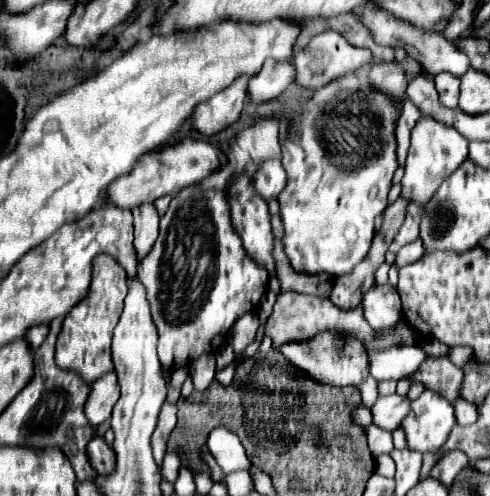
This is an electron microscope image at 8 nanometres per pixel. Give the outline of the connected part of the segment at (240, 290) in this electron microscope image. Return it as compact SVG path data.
M277 114L237 132L227 148L227 166L195 186L183 188L161 216L159 238L141 260L137 276L145 284L151 316L159 332L159 360L169 370L187 366L191 360L221 348L235 320L257 310L267 292L269 274L249 258L241 238L233 232L223 178L237 172L253 176L257 164L269 158L281 158Z

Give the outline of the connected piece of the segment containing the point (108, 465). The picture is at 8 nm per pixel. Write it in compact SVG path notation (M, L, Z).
M95 436L93 442L89 442L89 462L101 476L113 474L115 470L115 452L101 436Z

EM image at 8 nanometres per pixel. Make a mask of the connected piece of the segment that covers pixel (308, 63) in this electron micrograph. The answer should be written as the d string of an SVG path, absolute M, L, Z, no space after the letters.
M327 30L319 36L315 36L301 52L295 54L295 58L293 58L295 82L303 88L321 88L321 86L329 84L331 80L335 80L337 76L355 72L357 68L361 68L367 62L371 62L371 52L369 50L355 48L339 32Z

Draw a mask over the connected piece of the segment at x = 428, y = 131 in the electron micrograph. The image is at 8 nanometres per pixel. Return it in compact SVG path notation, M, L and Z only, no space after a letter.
M421 118L417 126L411 132L411 146L407 152L407 162L405 162L405 176L403 176L403 192L401 196L407 198L409 202L419 202L427 204L435 190L441 186L441 182L455 172L467 158L467 138L461 136L455 128L445 126L443 122L435 118Z

